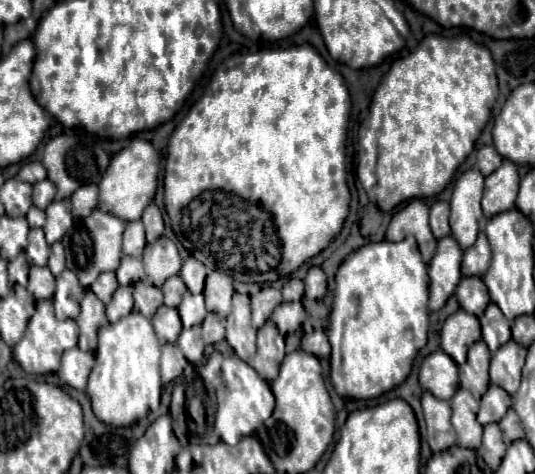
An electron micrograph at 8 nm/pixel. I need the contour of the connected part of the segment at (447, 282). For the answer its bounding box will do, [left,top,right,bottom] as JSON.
[428,237,462,311]

